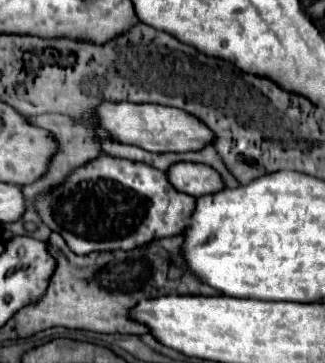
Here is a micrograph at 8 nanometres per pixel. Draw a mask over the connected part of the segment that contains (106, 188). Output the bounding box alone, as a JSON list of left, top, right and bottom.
[37,155,195,255]

